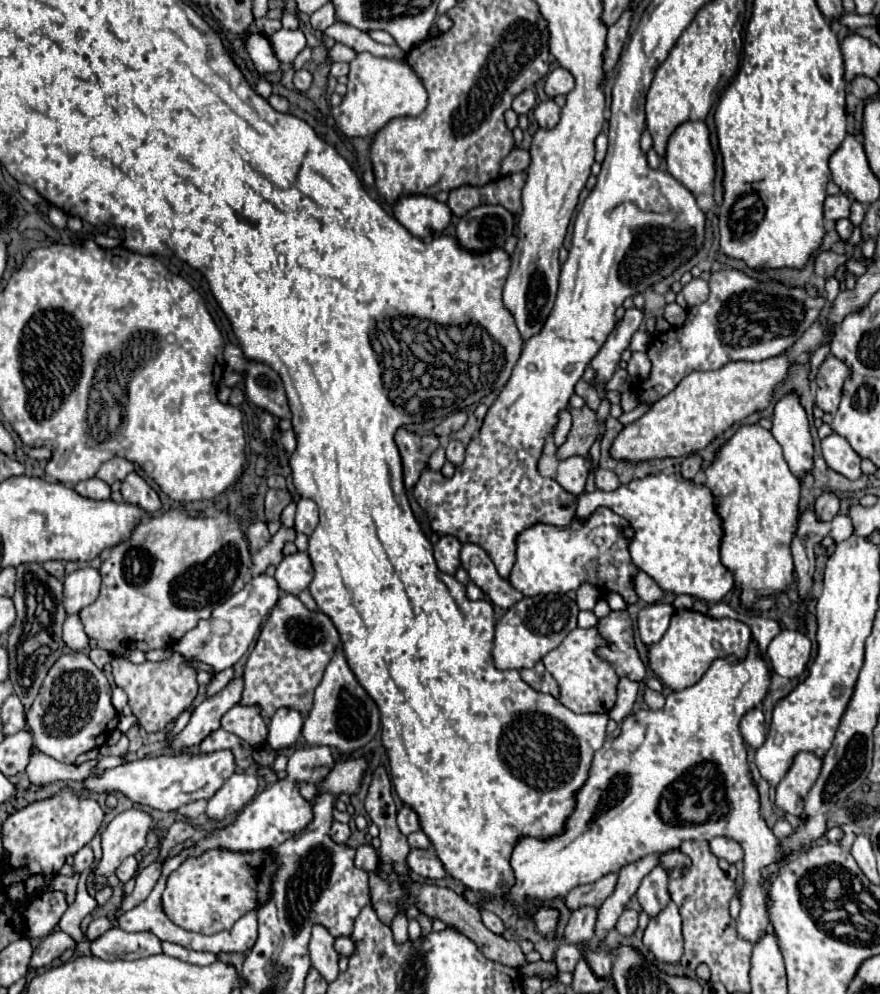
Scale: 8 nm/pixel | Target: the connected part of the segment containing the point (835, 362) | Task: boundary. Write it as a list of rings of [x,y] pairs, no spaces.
[[[829,354],[817,372],[817,406],[823,412],[835,414],[841,400],[841,390],[851,370],[839,358]]]

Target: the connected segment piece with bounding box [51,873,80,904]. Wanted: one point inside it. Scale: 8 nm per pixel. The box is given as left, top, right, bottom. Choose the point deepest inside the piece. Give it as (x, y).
(67, 884)

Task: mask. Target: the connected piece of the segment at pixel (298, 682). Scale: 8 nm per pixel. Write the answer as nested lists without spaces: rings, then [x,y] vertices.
[[[283,594],[271,610],[271,616],[245,664],[245,690],[241,704],[259,702],[267,720],[281,706],[297,708],[299,712],[303,712],[303,716],[307,716],[313,704],[313,692],[319,686],[325,666],[329,664],[337,644],[339,632],[329,616],[325,616],[323,612],[313,614],[301,604],[297,596]]]

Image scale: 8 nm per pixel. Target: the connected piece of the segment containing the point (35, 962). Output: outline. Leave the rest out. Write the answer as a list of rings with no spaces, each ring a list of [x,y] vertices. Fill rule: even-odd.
[[[55,930],[51,932],[47,938],[41,940],[41,944],[35,948],[33,952],[33,958],[29,962],[29,970],[35,972],[37,968],[43,968],[43,966],[49,966],[55,958],[59,958],[67,948],[75,948],[77,944],[71,940],[69,934],[61,932],[61,930]]]

